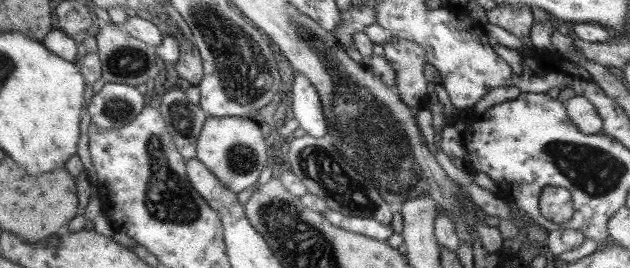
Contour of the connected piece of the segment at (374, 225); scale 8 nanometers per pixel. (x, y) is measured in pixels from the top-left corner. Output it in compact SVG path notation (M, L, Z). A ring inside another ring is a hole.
M328 207L322 211L322 216L338 228L365 235L366 237L382 242L386 241L390 237L390 234L393 233L391 225L383 224L376 219L362 219L362 217L358 216L347 216L342 212L332 211Z

